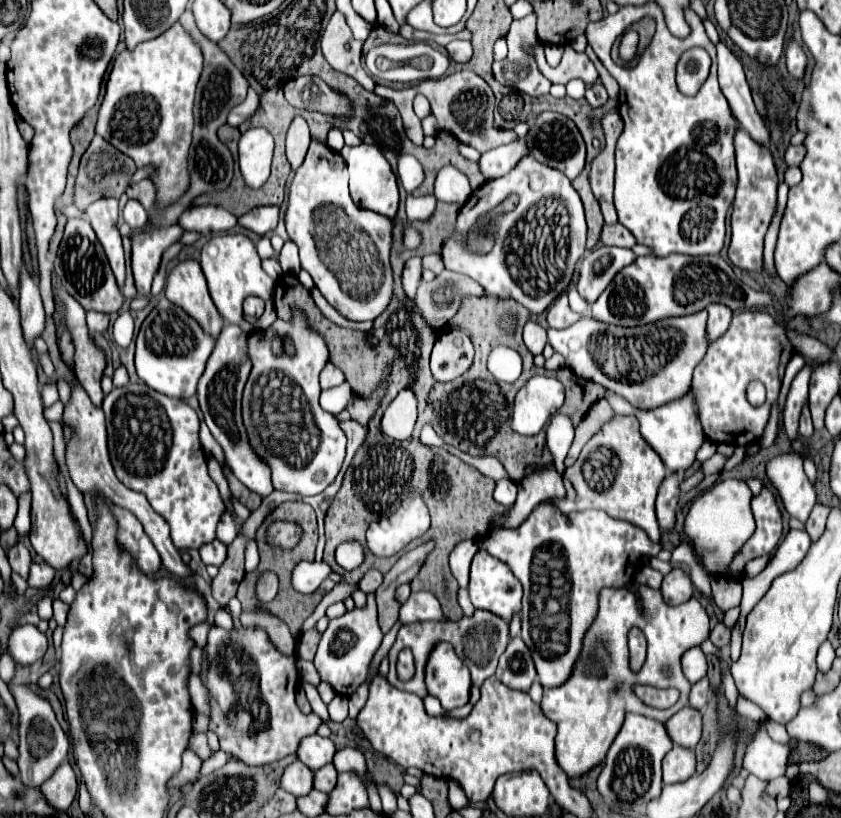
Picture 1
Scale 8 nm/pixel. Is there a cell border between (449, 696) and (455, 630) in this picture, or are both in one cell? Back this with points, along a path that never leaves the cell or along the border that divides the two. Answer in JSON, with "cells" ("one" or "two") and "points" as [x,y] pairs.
{"cells":"two","points":[[434,650],[436,645],[440,643],[450,643],[456,655],[461,659],[461,662],[464,662],[464,665],[470,670],[471,680]]}

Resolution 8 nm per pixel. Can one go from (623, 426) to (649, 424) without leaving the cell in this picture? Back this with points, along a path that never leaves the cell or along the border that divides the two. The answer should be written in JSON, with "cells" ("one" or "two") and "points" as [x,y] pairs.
{"cells":"two","points":[[615,414],[633,416],[633,418],[637,419],[642,437],[660,455],[668,471]]}

